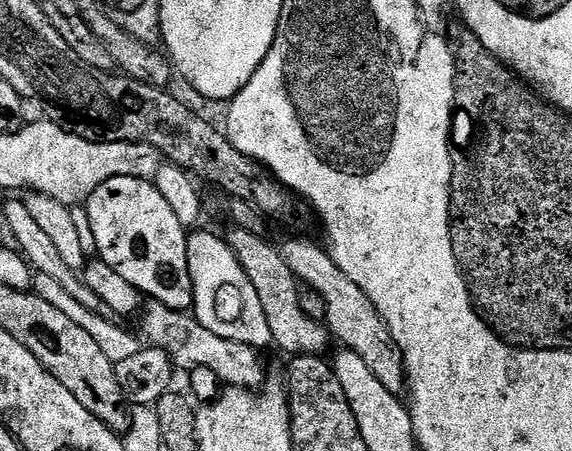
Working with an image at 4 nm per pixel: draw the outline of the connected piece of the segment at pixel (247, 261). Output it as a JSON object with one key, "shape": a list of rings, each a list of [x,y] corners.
{"shape":[[[233,227],[230,232],[227,235],[229,248],[236,253],[239,265],[243,265],[251,285],[255,285],[255,293],[259,293],[259,305],[263,305],[263,313],[267,315],[273,343],[288,353],[321,355],[324,347],[331,343],[331,332],[324,322],[316,323],[301,308],[301,299],[297,296],[299,280],[291,273],[280,250],[276,246],[272,247],[265,235],[247,233],[247,229],[242,227]]]}

